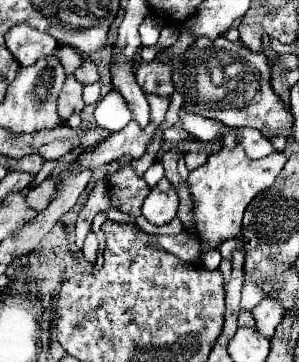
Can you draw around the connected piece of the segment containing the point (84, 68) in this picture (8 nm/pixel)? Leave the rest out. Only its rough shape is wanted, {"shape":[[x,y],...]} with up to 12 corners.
{"shape":[[94,61],[84,63],[74,71],[82,85],[98,83]]}

